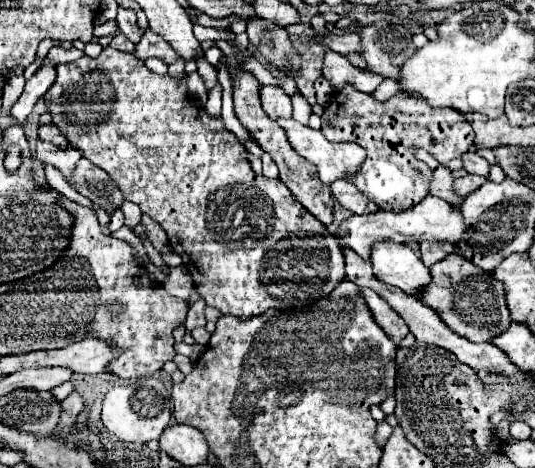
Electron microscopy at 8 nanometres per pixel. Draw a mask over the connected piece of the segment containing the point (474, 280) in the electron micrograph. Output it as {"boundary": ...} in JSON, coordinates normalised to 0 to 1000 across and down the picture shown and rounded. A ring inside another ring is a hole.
{"boundary":[[[854,538],[806,568],[806,603],[787,615],[783,641],[809,658],[850,714],[877,722],[880,731],[910,731],[955,692],[940,603],[925,598],[921,585],[899,577]]]}

